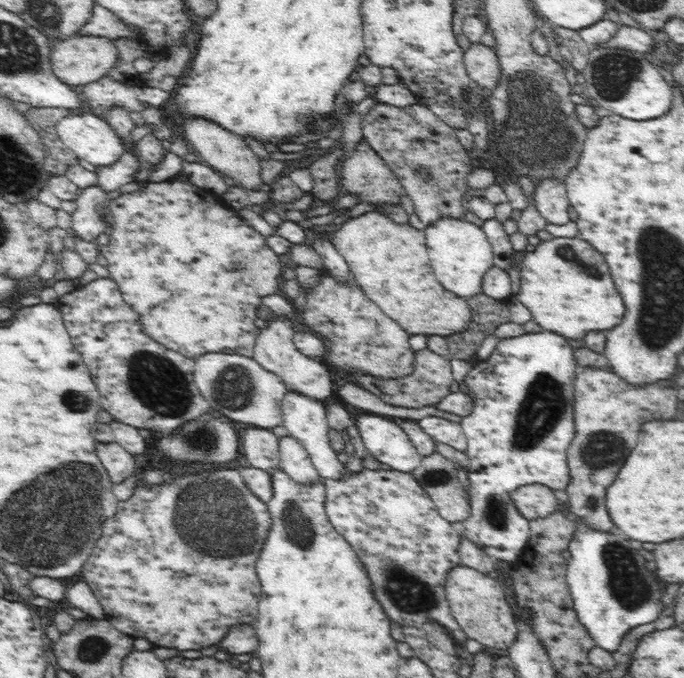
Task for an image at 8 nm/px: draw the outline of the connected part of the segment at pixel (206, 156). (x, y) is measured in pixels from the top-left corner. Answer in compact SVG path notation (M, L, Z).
M202 117L185 118L180 124L180 133L186 138L191 150L200 154L199 161L210 165L222 176L230 176L240 187L258 191L256 188L263 183L260 179L260 159L248 147L242 136Z

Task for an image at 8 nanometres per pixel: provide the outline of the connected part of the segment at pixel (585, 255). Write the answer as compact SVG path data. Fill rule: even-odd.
M555 237L526 250L520 284L515 301L528 309L543 330L560 333L568 340L583 339L590 330L610 330L626 312L603 255L578 237Z

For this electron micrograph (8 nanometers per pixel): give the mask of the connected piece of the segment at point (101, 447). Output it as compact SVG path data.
M100 443L96 446L96 454L110 475L114 484L124 482L126 478L135 473L134 455L124 450L118 443Z

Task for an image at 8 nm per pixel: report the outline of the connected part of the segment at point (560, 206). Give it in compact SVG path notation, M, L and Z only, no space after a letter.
M558 177L542 179L535 189L535 206L547 223L566 224L568 218L569 198L565 181Z

